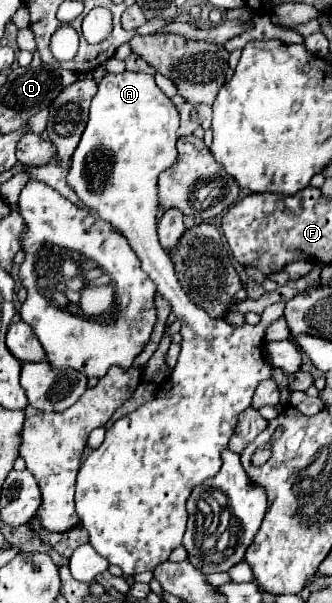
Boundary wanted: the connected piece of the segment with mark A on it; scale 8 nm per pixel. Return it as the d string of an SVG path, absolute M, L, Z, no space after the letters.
M121 72L107 74L99 82L99 92L91 102L91 114L81 142L71 158L71 170L67 176L69 186L77 192L79 200L99 214L103 220L111 222L131 244L141 260L141 268L155 282L157 292L173 306L173 314L181 320L181 354L173 374L159 384L157 396L137 408L135 412L119 418L105 434L105 442L93 450L81 464L75 490L75 506L81 518L81 526L89 532L89 544L105 558L109 564L119 566L123 574L139 574L153 570L157 564L165 562L169 554L181 546L185 534L187 510L185 502L195 488L207 478L215 476L221 466L221 450L227 446L237 416L241 410L251 406L253 392L261 380L271 378L273 366L263 358L263 336L265 328L283 316L285 302L277 302L265 308L261 322L257 326L231 326L223 318L211 318L195 306L183 292L169 254L161 248L157 238L157 176L175 162L175 142L177 142L179 114L173 102L157 88L155 78L143 72Z

